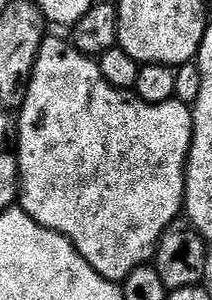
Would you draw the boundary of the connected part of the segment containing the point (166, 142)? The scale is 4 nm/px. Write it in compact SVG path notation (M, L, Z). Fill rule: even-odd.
M53 35L43 40L38 58L34 64L34 73L30 76L30 86L26 89L26 98L16 117L16 156L20 178L20 207L32 220L45 229L56 231L74 245L74 250L96 270L100 276L115 283L125 281L133 269L153 262L158 252L158 240L169 225L179 220L186 199L186 156L190 153L190 140L194 134L194 114L191 106L177 99L153 105L141 101L133 92L112 87L100 71L97 60L81 53L69 40L61 41Z

